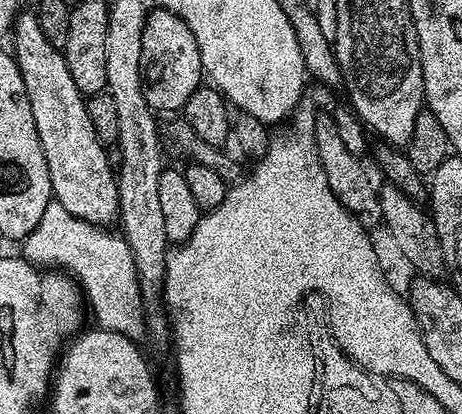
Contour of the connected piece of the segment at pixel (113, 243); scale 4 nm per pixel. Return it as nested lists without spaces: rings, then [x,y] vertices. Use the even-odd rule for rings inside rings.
[[[51,200],[43,219],[35,226],[35,231],[23,239],[23,256],[26,261],[38,267],[60,267],[75,278],[87,300],[88,308],[98,326],[114,329],[134,339],[144,338],[147,321],[143,316],[141,288],[137,282],[137,268],[128,243],[120,232],[114,233],[100,225],[92,225],[67,211],[63,203]]]

